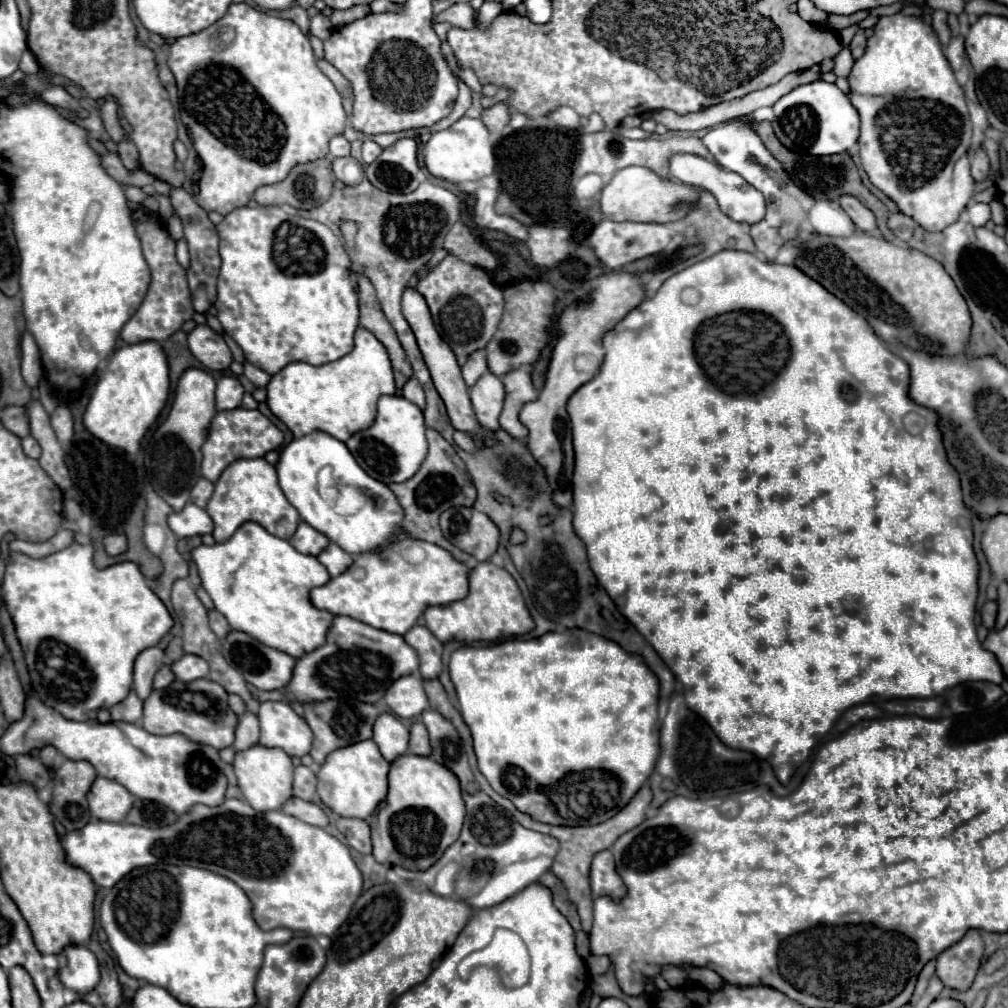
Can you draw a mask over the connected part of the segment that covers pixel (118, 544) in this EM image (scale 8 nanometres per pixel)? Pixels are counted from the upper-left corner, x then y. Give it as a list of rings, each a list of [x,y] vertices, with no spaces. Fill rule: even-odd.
[[[111,532],[111,534],[105,534],[103,546],[105,546],[105,552],[109,556],[117,556],[117,554],[121,554],[121,552],[127,550],[127,538],[125,538],[125,534]]]

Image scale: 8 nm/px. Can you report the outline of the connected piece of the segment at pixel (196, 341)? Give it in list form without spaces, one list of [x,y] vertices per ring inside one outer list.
[[[197,326],[189,334],[189,350],[205,368],[213,372],[227,372],[233,362],[229,346],[209,326]]]

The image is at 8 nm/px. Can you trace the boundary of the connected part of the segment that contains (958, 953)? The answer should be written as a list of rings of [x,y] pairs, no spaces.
[[[969,930],[965,938],[937,956],[939,980],[957,990],[967,990],[977,974],[979,960],[983,956],[983,942],[977,930]]]

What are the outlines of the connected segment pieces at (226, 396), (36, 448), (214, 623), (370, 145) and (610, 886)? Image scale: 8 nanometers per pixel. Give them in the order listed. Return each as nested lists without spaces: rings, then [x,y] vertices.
[[[221,378],[217,382],[215,390],[217,410],[233,410],[241,406],[241,396],[243,396],[243,386],[237,378]]]
[[[33,436],[23,438],[23,450],[25,450],[25,454],[31,456],[31,458],[39,458],[39,456],[41,456],[41,446],[39,446],[39,442],[37,442]]]
[[[211,610],[211,612],[209,612],[209,624],[211,624],[211,630],[213,630],[219,638],[225,638],[225,634],[229,634],[229,630],[231,630],[227,618],[225,618],[223,614],[219,614],[217,610]]]
[[[373,140],[363,142],[363,162],[365,164],[371,164],[381,152],[383,152],[383,148],[377,142],[373,142]]]
[[[609,850],[599,852],[591,864],[591,888],[595,896],[607,896],[613,902],[621,902],[627,894],[627,886],[617,874],[613,854]]]

